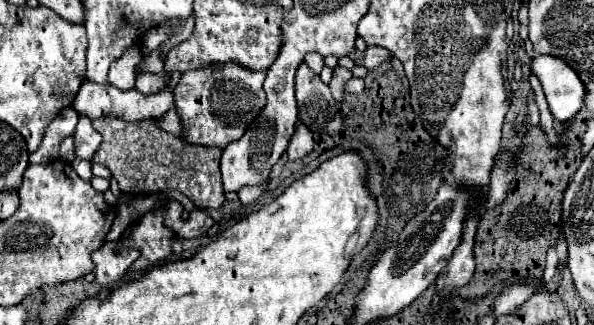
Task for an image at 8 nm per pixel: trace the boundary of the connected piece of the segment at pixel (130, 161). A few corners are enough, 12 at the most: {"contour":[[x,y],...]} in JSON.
{"contour":[[95,119],[93,161],[123,193],[177,191],[201,209],[225,197],[221,149],[153,119]]}

